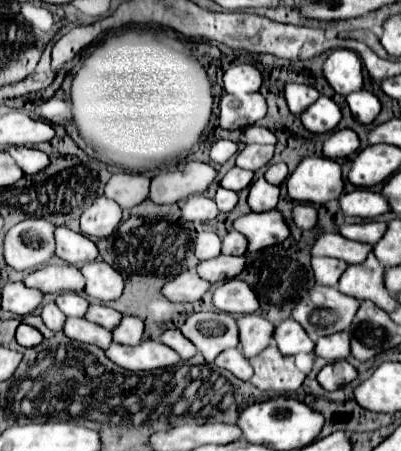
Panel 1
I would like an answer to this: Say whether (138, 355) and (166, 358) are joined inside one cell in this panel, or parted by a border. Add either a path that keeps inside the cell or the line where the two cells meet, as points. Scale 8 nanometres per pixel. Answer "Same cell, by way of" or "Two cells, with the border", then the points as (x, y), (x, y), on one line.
Same cell, by way of (152, 362)

